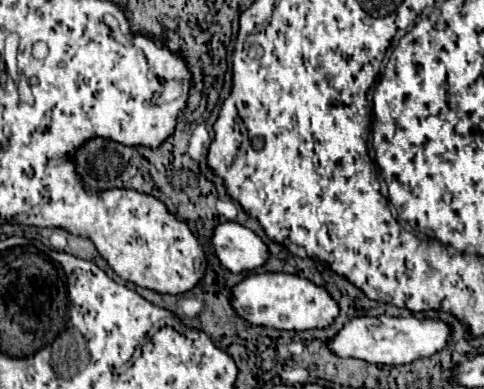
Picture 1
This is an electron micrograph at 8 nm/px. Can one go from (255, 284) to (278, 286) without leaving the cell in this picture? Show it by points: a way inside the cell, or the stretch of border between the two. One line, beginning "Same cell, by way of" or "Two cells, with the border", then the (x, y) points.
Same cell, by way of (267, 290)

